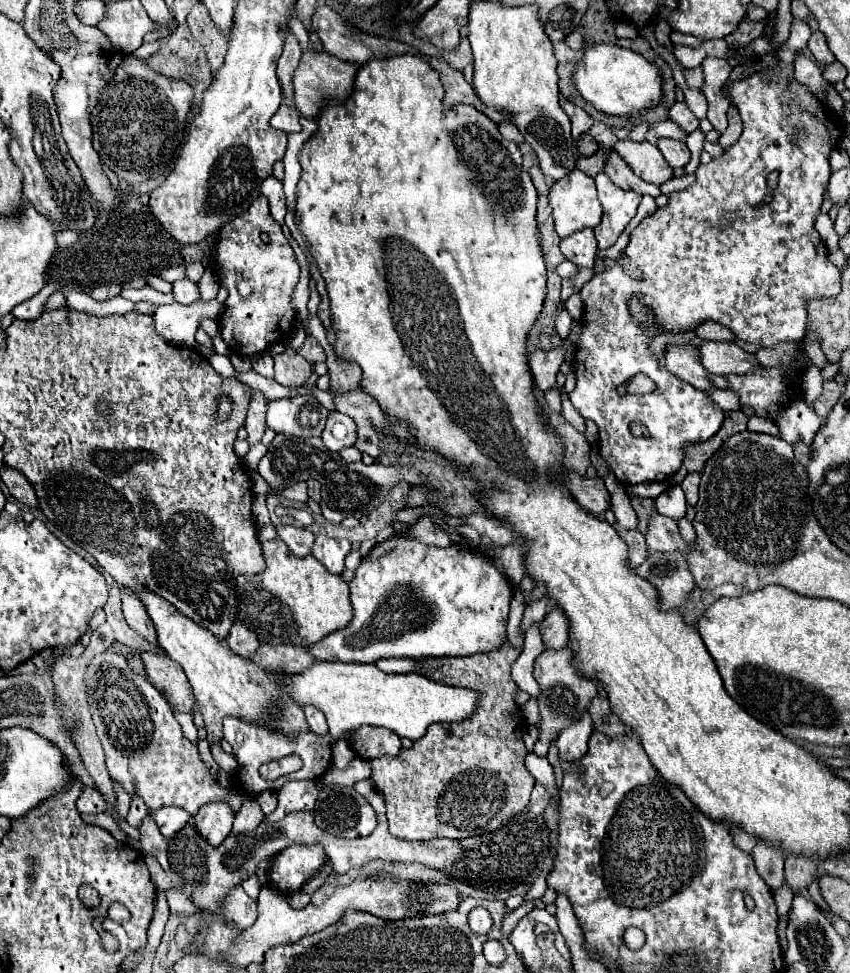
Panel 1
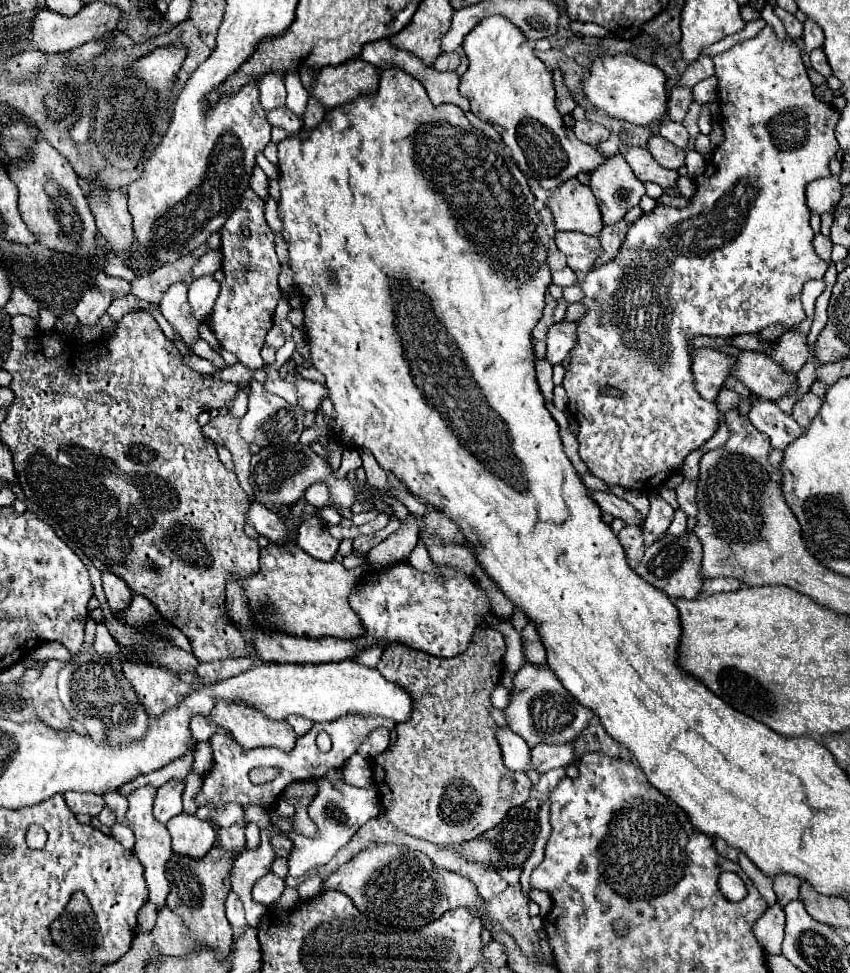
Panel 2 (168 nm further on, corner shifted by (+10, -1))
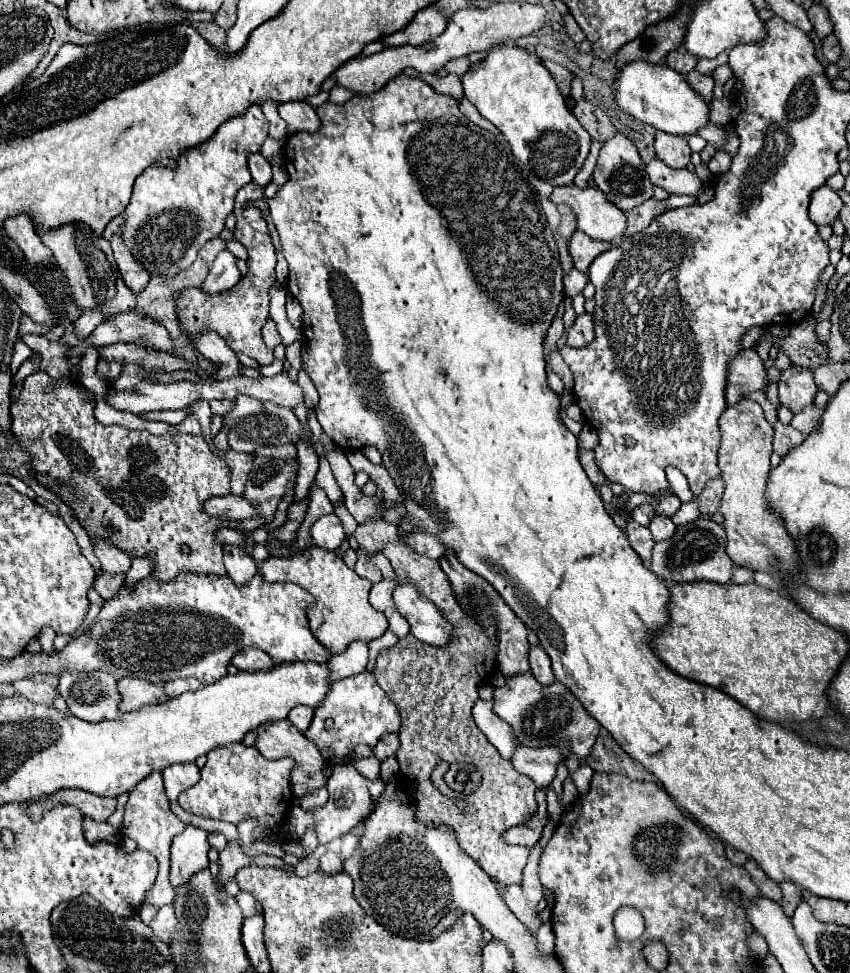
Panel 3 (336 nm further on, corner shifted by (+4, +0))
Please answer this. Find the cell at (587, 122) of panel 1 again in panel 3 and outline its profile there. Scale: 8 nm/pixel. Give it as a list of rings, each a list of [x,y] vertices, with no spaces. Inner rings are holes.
[[[542,61],[542,65],[552,73],[552,77],[556,79],[560,91],[564,97],[570,97],[570,83],[572,83],[572,73],[568,69],[564,69],[562,65],[554,63],[554,61]]]

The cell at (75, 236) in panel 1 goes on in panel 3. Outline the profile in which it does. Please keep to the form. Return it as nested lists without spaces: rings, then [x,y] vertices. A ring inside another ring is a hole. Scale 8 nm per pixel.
[[[18,213],[16,217],[8,217],[4,223],[4,233],[20,247],[28,263],[48,265],[52,263],[52,251],[40,241],[34,231],[34,223],[30,221],[28,213]]]

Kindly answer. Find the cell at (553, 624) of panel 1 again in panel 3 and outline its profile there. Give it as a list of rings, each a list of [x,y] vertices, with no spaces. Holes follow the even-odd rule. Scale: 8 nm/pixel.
[[[540,645],[530,647],[530,671],[542,685],[548,685],[554,679],[554,673],[550,667],[550,657],[546,655],[546,651]]]

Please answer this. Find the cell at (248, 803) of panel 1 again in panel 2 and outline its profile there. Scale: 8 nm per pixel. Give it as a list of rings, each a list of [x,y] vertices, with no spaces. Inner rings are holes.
[[[234,824],[234,826],[228,826],[228,828],[222,828],[220,830],[220,844],[226,852],[242,852],[244,850],[244,844],[246,844],[246,838],[244,838],[244,830],[240,824]]]

